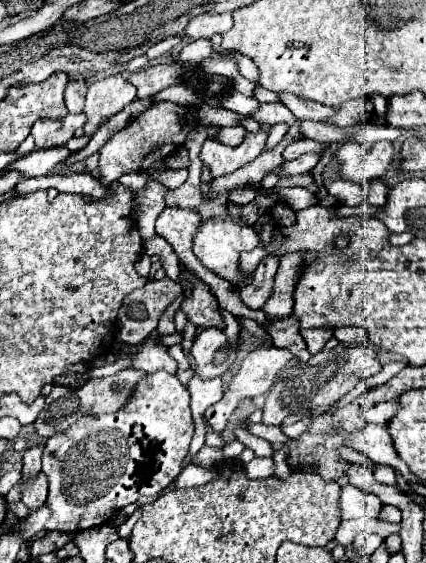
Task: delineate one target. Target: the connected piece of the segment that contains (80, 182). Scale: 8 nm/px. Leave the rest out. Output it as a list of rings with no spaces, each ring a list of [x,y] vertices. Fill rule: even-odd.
[[[67,173],[67,175],[43,175],[43,177],[27,177],[23,185],[17,187],[17,195],[33,193],[37,189],[55,187],[59,193],[81,193],[91,195],[93,199],[103,199],[109,189],[103,187],[95,177],[89,173]]]

